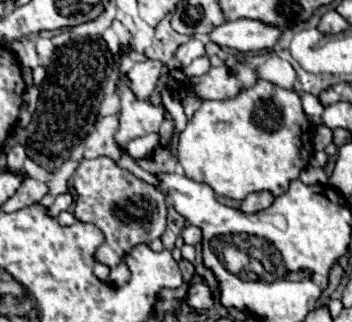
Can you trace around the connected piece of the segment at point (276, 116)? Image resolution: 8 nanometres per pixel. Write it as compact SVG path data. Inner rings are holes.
M257 80L251 88L241 90L231 100L205 100L199 110L187 122L187 128L179 136L179 162L191 180L209 184L217 194L243 200L251 192L269 190L273 196L281 196L299 172L309 164L313 156L311 128L305 126L307 116L301 108L301 98L293 90L285 90L267 80Z

